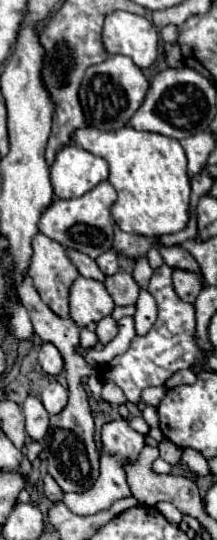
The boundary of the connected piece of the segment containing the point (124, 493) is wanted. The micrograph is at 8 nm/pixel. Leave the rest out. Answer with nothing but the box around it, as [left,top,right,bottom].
[64,419,144,515]

